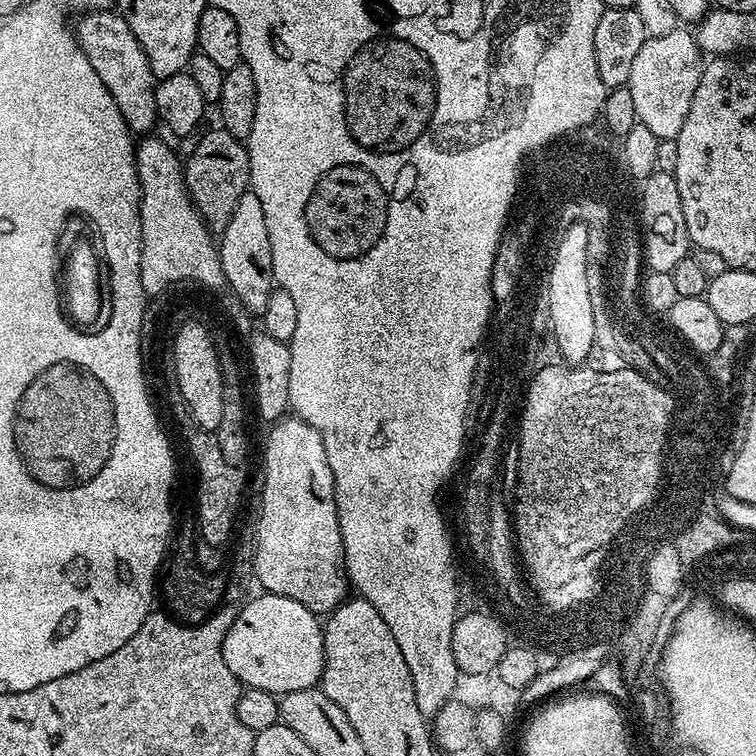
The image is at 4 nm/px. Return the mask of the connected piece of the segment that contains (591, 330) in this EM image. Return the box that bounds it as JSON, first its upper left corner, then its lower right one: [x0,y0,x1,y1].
[550,228,596,366]

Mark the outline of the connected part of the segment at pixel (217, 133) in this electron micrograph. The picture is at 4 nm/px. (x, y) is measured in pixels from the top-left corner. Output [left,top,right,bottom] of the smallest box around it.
[182,127,250,233]

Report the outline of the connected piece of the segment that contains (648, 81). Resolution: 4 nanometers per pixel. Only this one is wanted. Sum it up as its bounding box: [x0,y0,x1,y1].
[627,28,702,140]

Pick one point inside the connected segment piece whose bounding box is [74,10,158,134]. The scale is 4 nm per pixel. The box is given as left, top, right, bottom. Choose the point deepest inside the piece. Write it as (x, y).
(103, 35)

